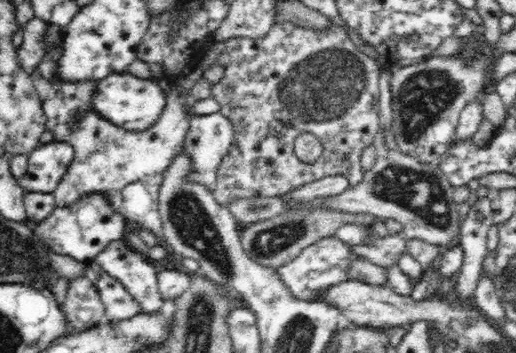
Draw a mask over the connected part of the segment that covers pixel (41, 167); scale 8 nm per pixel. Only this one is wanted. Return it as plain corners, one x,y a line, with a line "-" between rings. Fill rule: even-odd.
54,140
40,144
28,154
28,168
18,179
24,193
53,193
71,164
73,154
73,147
69,143

